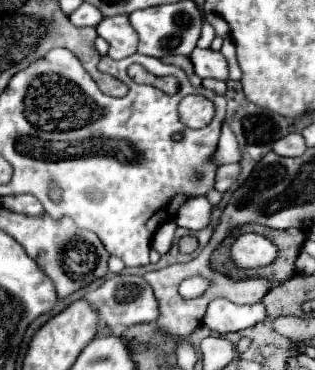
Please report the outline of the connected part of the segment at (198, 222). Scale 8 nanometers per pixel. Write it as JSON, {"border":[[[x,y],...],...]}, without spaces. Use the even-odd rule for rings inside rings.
{"border":[[[193,197],[193,199],[187,199],[179,207],[179,211],[175,215],[175,223],[179,227],[191,229],[191,231],[199,231],[199,229],[207,227],[209,215],[211,215],[209,201],[205,197]]]}

